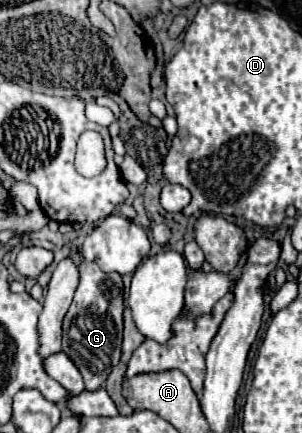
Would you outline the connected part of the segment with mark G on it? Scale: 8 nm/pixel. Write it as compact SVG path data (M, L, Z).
M95 262L79 264L79 286L63 320L63 352L79 368L85 388L97 390L121 356L123 338L123 280L117 272L105 274Z

